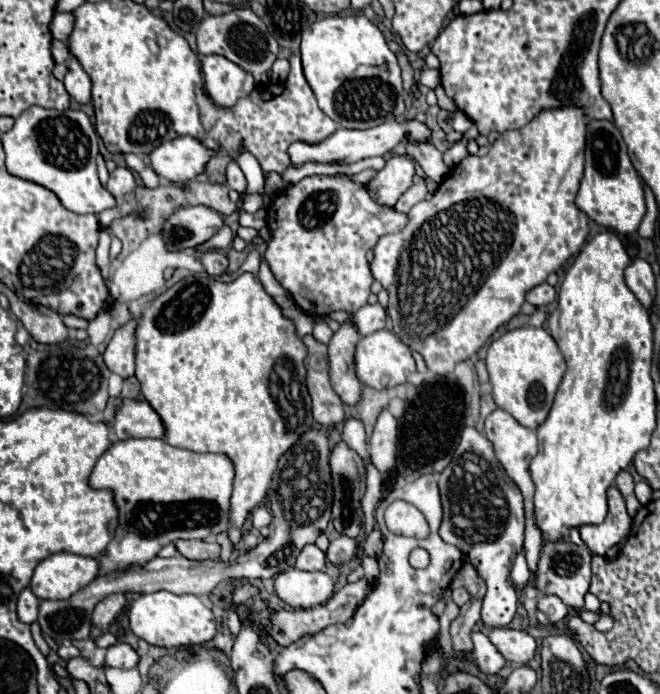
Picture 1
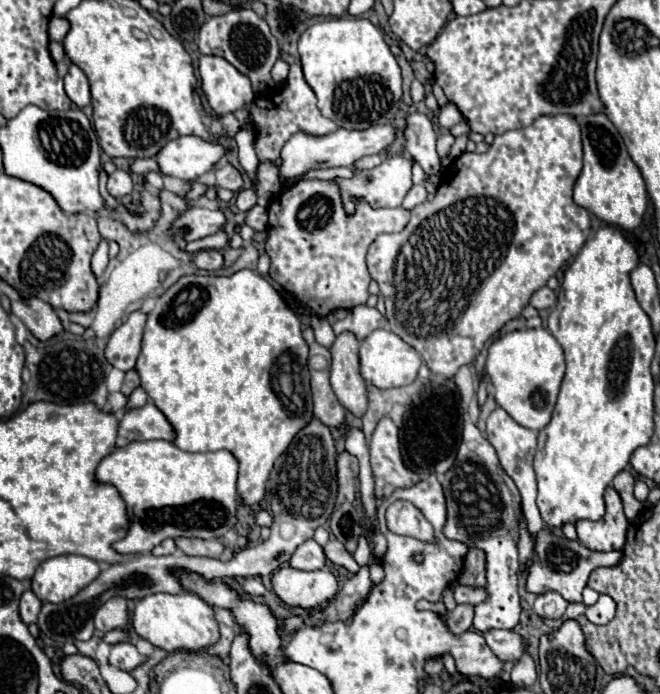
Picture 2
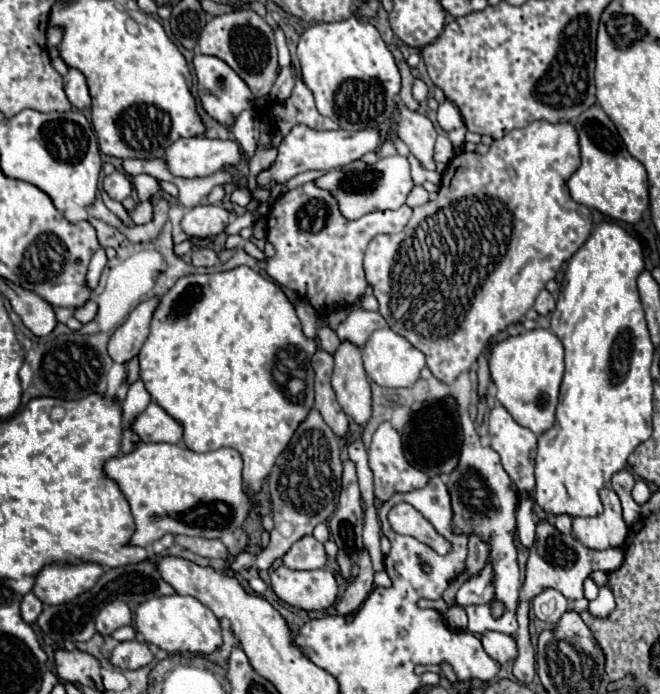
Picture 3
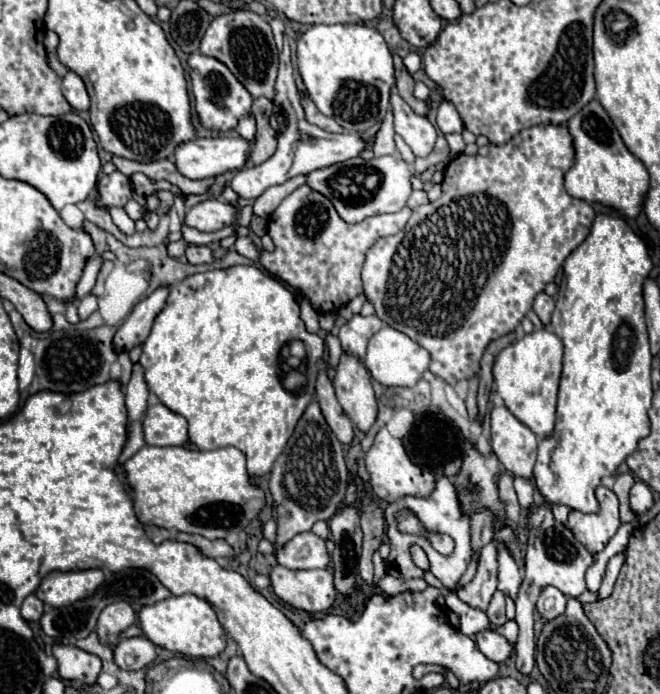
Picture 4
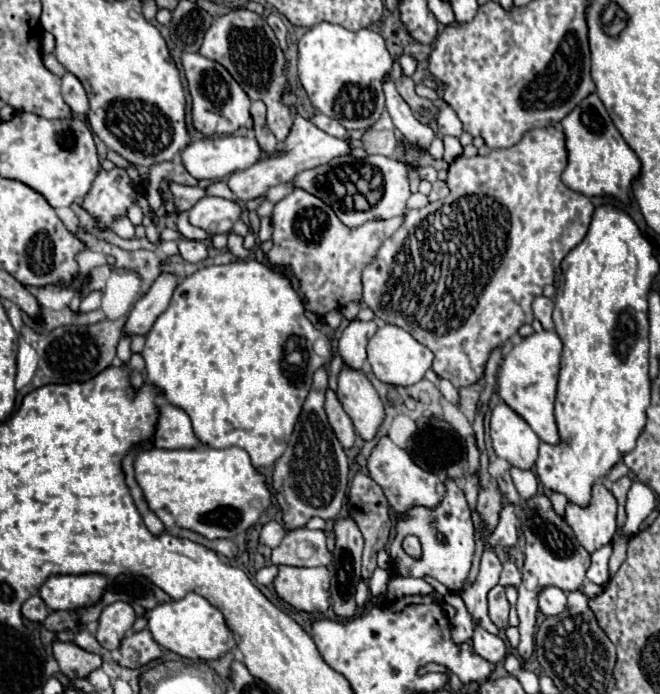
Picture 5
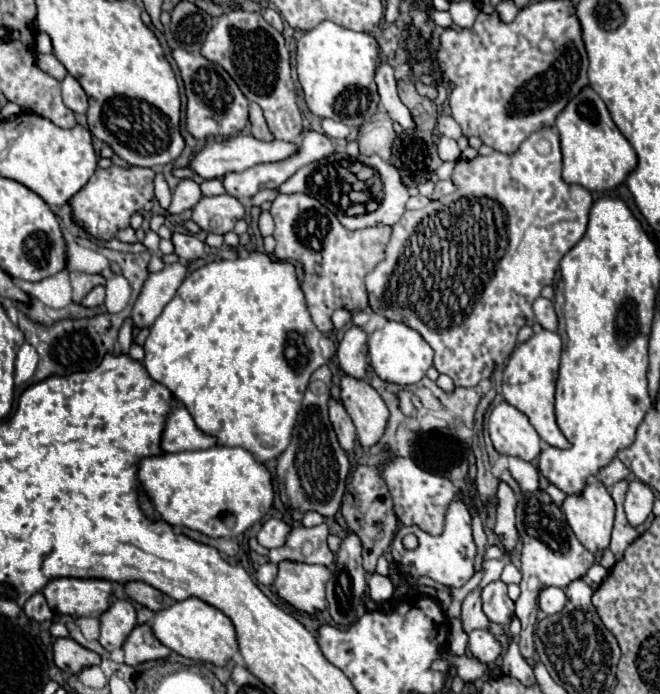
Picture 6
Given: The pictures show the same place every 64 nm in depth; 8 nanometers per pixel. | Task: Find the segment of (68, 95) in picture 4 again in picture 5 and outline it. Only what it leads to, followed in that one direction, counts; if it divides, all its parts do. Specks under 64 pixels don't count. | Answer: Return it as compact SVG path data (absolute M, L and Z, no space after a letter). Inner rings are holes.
M66 72L62 76L62 96L74 114L86 114L88 112L88 96L84 92L84 86L70 72Z

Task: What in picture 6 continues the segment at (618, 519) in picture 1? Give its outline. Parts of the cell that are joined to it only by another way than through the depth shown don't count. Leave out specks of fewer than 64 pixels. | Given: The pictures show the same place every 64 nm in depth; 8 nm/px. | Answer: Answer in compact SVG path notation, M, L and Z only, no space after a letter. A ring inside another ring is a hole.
M600 480L590 482L584 496L566 496L562 512L586 550L600 552L608 548L614 524L614 500Z

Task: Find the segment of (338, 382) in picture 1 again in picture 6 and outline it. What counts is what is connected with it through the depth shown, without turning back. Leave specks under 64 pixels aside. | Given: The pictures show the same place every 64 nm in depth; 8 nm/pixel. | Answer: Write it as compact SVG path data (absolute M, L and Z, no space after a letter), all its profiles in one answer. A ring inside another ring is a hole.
M352 376L340 380L340 400L350 414L362 446L374 446L388 422L388 408L380 394L366 382Z

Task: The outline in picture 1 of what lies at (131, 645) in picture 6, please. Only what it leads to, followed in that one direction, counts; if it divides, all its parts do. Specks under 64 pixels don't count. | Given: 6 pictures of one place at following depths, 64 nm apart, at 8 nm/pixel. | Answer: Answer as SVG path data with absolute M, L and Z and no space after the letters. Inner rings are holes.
M118 642L108 648L104 666L108 666L108 668L134 668L138 664L138 660L140 658L132 646L128 646L126 642Z

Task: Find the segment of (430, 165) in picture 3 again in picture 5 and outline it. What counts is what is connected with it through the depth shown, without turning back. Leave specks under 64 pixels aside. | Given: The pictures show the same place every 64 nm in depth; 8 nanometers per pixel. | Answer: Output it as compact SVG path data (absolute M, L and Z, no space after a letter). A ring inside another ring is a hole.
M390 76L384 80L384 94L386 94L386 110L392 116L394 126L404 134L404 138L418 150L428 152L432 140L434 140L434 130L428 124L422 124L410 110L410 106L402 100L402 96L396 92Z

